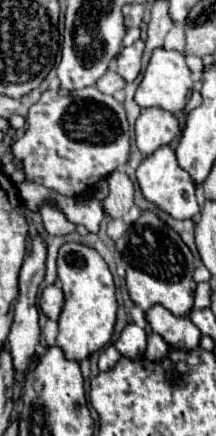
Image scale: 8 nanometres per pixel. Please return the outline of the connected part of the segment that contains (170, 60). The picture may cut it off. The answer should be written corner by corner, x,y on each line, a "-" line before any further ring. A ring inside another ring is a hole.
159,47
153,51
149,59
149,65
135,93
135,101
139,107
161,107
171,113
177,113
187,105
191,89
193,89
193,81
191,81
191,71
185,63
185,55
179,51
167,51

